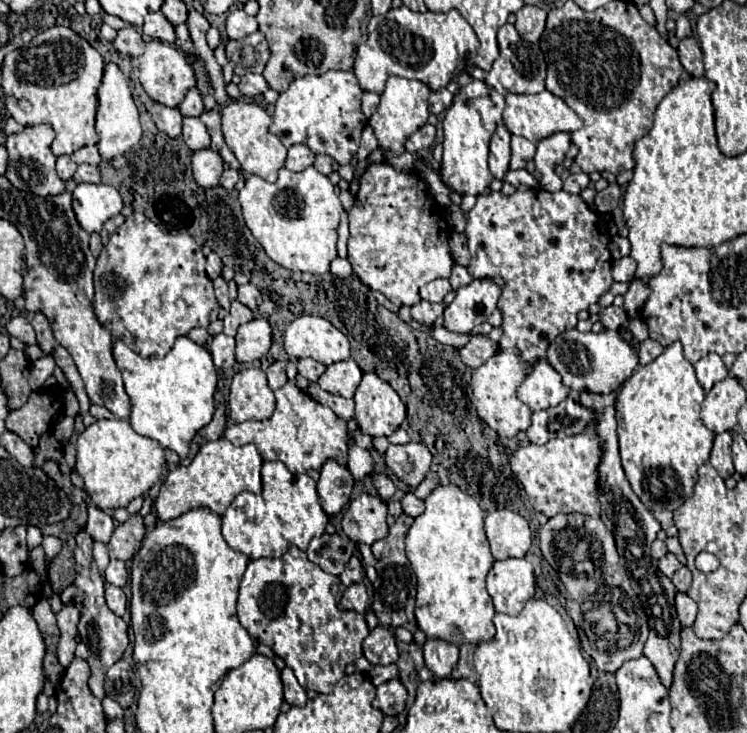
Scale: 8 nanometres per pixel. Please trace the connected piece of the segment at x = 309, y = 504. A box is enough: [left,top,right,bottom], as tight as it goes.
[221,461,329,559]

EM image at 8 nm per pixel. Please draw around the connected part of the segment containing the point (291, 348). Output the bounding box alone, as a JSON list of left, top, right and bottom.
[285,315,349,365]

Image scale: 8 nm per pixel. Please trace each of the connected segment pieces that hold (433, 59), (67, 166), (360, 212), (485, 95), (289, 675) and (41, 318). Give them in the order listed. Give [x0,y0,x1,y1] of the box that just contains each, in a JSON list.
[[353,5,477,93],[57,155,77,181],[349,163,453,307],[441,81,505,195],[281,667,307,705],[31,313,57,355]]

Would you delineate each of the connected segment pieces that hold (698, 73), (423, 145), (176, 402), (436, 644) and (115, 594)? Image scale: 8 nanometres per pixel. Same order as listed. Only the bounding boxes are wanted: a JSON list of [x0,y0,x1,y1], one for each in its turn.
[[679,37,703,77],[405,123,435,155],[113,337,217,459],[423,639,459,679],[105,583,127,617]]

